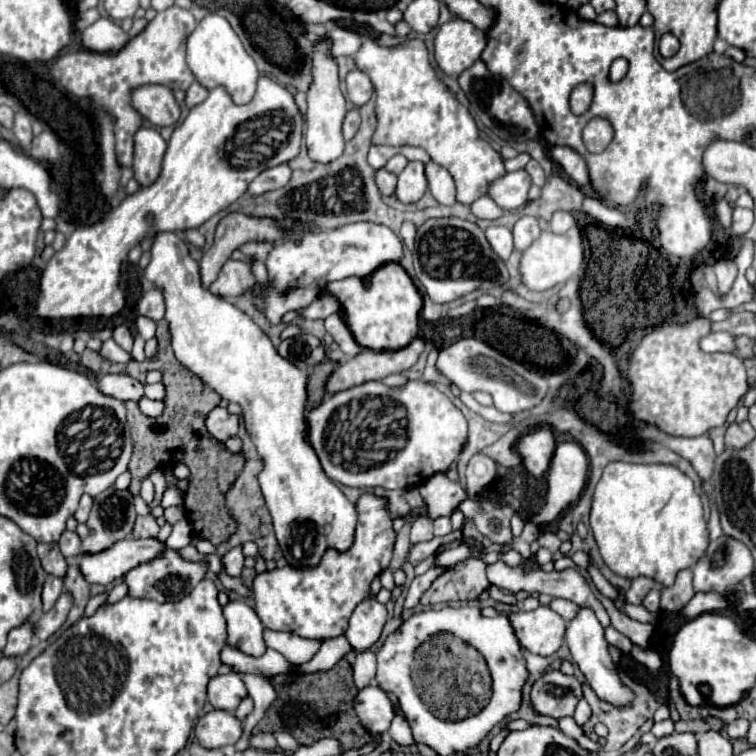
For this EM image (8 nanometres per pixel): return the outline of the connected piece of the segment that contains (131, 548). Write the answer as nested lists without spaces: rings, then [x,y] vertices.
[[[126,538],[100,554],[84,554],[80,570],[92,584],[110,584],[128,574],[134,566],[158,558],[166,548],[166,542],[158,538]]]

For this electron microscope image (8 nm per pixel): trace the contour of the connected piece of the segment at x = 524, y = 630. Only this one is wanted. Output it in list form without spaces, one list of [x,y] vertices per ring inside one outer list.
[[[538,606],[536,610],[524,612],[498,612],[494,608],[482,608],[484,616],[504,614],[510,618],[518,644],[538,656],[552,656],[560,646],[566,630],[566,622],[550,606]]]

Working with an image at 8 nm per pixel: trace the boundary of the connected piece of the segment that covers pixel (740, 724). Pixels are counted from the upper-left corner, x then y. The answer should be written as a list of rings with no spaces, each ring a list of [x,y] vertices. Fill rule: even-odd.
[[[738,718],[738,720],[732,720],[726,724],[726,732],[728,736],[732,738],[744,738],[748,734],[748,720],[744,718]]]

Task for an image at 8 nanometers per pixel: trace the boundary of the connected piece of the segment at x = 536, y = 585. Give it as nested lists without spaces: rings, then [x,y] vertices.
[[[498,560],[498,562],[494,562],[494,564],[488,564],[488,566],[486,566],[486,572],[488,572],[490,584],[496,584],[496,586],[500,586],[502,590],[508,590],[508,592],[512,592],[512,594],[516,594],[516,592],[520,592],[520,590],[526,590],[528,594],[540,592],[540,594],[548,594],[548,596],[552,596],[552,598],[566,598],[566,600],[570,600],[570,602],[574,602],[574,604],[578,604],[578,606],[590,606],[590,608],[594,610],[596,618],[600,620],[600,624],[602,624],[604,628],[610,626],[610,618],[608,618],[604,606],[602,606],[602,604],[598,602],[598,598],[592,594],[592,590],[590,590],[590,586],[588,586],[588,582],[584,580],[584,576],[578,574],[576,570],[572,570],[572,568],[568,568],[568,570],[564,570],[564,572],[556,572],[556,570],[554,570],[554,572],[544,572],[544,570],[526,570],[522,564],[510,568],[510,566],[504,564],[502,560]]]

